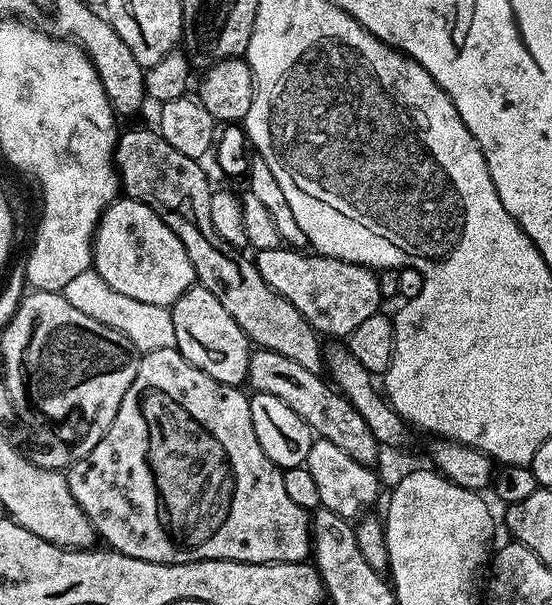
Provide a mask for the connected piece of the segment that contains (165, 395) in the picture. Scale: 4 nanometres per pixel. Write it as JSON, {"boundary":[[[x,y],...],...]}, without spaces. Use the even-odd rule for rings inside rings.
{"boundary":[[[175,347],[170,349],[154,349],[140,355],[138,373],[134,381],[130,381],[130,389],[126,389],[126,397],[122,397],[122,405],[118,405],[118,413],[114,413],[114,421],[110,421],[110,429],[90,449],[86,457],[67,468],[66,478],[70,485],[70,493],[74,501],[86,513],[90,525],[101,540],[105,539],[111,550],[122,553],[126,557],[138,557],[142,561],[158,561],[159,563],[185,563],[186,561],[202,561],[203,559],[225,559],[226,561],[242,561],[243,563],[303,563],[312,554],[312,524],[309,512],[303,511],[286,494],[282,486],[283,470],[273,465],[270,457],[262,453],[262,445],[258,445],[258,437],[254,437],[254,421],[250,421],[250,398],[243,395],[240,387],[231,387],[222,381],[214,381],[202,369],[190,365],[180,356]]]}

